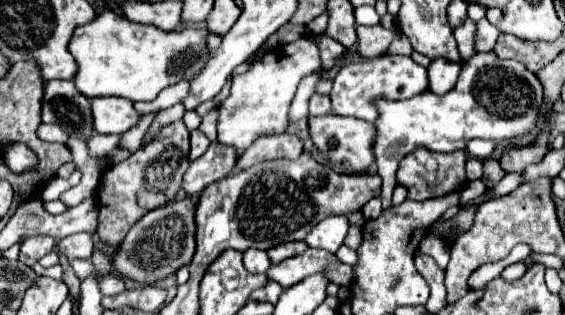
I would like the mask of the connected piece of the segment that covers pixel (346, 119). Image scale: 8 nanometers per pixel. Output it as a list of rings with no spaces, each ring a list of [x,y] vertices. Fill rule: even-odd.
[[[324,114],[324,116],[308,116],[308,128],[310,128],[310,138],[318,146],[318,150],[324,152],[330,162],[344,168],[344,172],[364,172],[370,164],[374,164],[374,154],[370,150],[376,134],[374,124],[356,120],[352,116]]]

